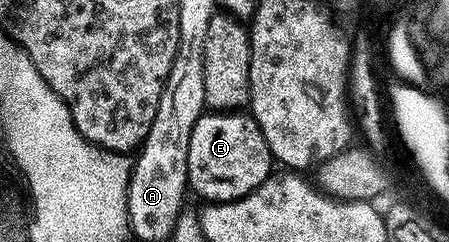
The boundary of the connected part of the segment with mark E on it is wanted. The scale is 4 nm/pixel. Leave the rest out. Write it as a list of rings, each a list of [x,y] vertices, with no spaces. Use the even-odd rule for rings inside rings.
[[[206,111],[196,121],[188,146],[189,190],[208,203],[224,203],[253,192],[273,172],[274,158],[261,128],[242,111]]]

